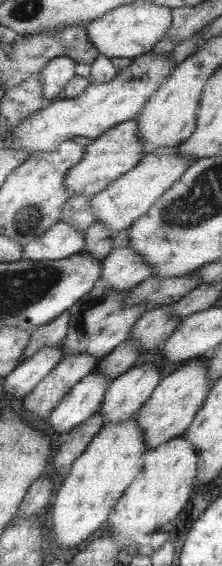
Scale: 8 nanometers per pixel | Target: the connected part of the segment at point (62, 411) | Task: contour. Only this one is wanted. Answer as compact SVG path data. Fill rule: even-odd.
M92 372L80 383L74 384L58 406L49 414L48 428L54 434L68 432L99 410L110 382L102 372Z

